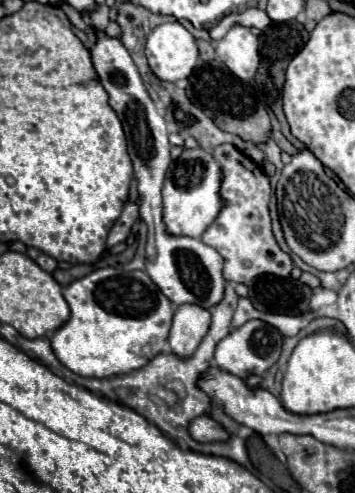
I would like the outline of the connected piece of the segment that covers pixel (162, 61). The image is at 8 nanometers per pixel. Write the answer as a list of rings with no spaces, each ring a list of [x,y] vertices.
[[[178,21],[162,23],[148,37],[146,57],[160,81],[186,79],[198,63],[196,39]]]

